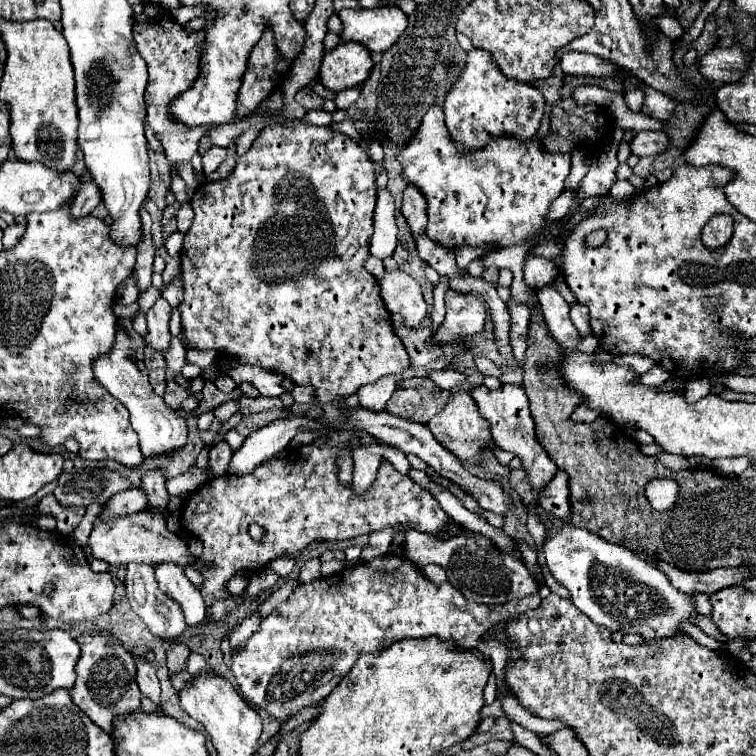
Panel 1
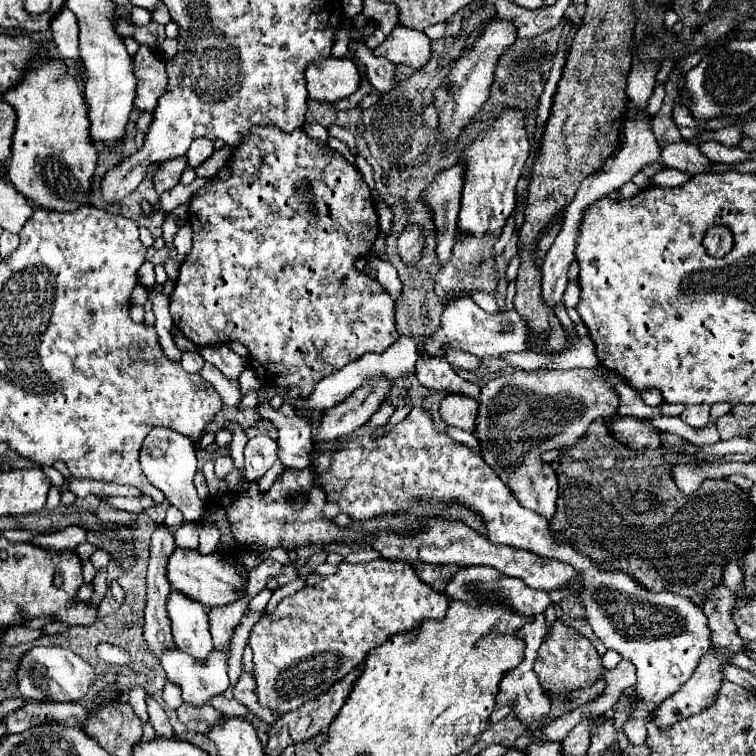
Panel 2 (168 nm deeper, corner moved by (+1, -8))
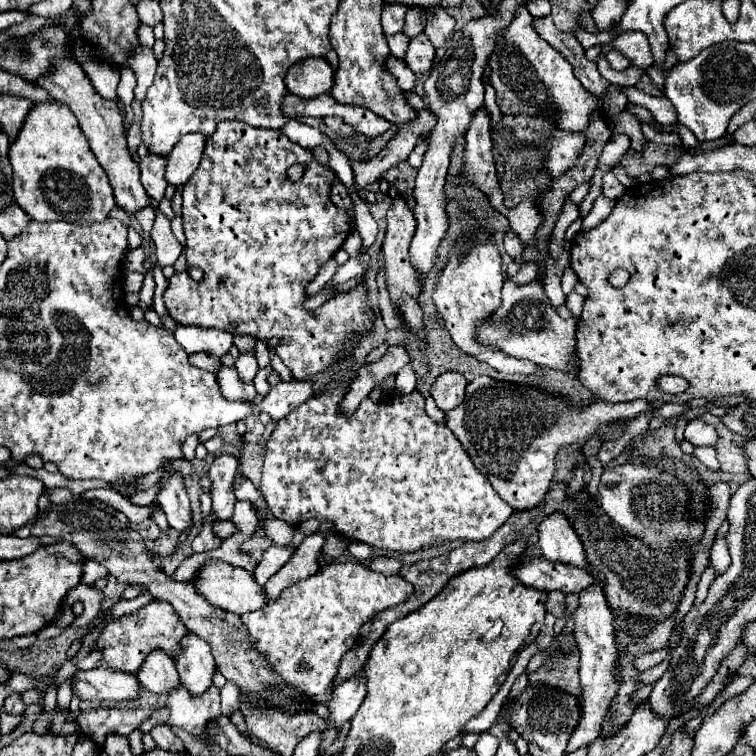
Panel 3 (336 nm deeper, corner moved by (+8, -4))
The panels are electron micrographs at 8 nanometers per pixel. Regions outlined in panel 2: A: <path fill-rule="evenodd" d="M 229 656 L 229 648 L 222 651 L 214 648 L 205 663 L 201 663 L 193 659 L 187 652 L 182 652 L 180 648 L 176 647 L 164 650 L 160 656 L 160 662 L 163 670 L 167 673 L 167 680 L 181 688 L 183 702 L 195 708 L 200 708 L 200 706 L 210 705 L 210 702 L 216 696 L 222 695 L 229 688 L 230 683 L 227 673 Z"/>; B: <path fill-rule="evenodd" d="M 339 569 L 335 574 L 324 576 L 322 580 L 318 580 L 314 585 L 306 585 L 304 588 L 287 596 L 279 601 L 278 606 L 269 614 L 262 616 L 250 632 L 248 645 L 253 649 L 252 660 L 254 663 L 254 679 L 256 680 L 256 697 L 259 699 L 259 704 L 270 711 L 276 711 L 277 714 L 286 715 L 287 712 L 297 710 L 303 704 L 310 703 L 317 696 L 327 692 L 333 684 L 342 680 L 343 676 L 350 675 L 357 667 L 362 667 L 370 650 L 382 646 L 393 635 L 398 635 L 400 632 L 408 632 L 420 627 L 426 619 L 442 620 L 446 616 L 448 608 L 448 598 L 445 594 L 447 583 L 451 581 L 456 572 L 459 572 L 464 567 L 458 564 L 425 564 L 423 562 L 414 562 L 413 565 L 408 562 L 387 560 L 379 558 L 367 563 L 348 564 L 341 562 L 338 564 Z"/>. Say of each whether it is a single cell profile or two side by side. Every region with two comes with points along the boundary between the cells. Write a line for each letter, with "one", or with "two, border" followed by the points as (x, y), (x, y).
A: one
B: two, border (413, 565), (412, 568), (415, 573), (425, 583), (444, 594)

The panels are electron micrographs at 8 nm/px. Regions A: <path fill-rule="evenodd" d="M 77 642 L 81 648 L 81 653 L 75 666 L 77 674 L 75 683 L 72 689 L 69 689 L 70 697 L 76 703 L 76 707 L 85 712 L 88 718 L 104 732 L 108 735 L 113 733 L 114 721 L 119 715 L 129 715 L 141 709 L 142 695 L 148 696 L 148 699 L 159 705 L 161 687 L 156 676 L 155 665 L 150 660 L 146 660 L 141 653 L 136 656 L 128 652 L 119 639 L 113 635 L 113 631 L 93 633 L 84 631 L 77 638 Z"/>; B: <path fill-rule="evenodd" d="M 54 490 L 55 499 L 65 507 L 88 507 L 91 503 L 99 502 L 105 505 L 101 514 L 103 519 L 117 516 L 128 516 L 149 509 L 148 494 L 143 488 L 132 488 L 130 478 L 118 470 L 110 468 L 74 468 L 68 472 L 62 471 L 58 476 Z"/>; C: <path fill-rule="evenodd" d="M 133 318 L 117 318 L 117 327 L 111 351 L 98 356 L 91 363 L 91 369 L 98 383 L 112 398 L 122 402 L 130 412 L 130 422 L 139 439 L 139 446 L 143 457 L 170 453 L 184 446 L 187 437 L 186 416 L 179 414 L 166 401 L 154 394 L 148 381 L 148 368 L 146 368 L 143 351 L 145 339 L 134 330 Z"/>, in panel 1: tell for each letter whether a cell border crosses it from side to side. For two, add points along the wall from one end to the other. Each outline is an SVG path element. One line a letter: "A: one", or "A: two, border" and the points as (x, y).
A: two, border (136, 656), (135, 682), (143, 694)
B: two, border (132, 488), (118, 491), (105, 505)
C: one

